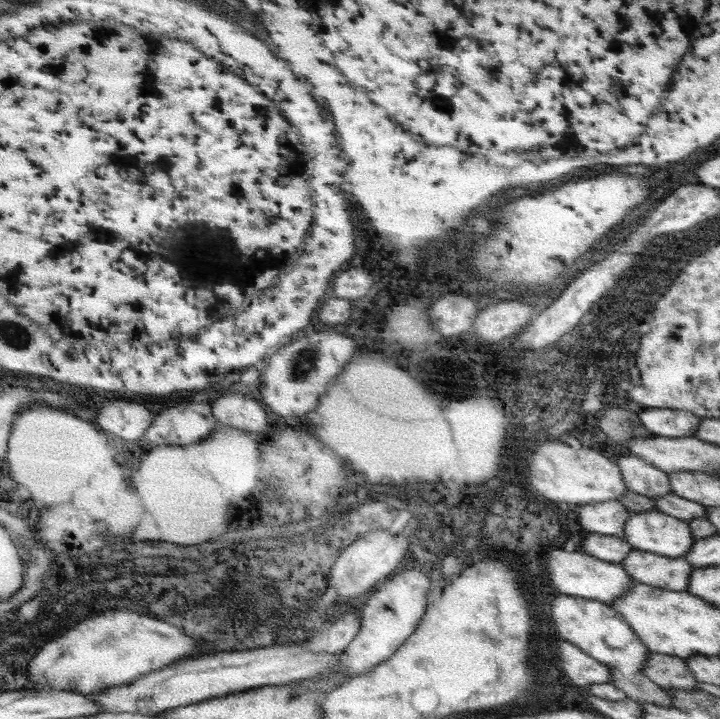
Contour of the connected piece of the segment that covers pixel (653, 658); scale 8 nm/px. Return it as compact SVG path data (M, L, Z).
M647 652L647 658L643 662L643 668L639 668L639 674L643 674L643 678L651 680L655 686L663 690L691 690L697 686L697 680L689 674L685 660L669 654Z

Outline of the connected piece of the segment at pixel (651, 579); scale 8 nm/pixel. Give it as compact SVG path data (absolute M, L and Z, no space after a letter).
M629 550L617 566L623 568L635 582L671 592L685 592L693 570L683 558L663 558L641 550Z

